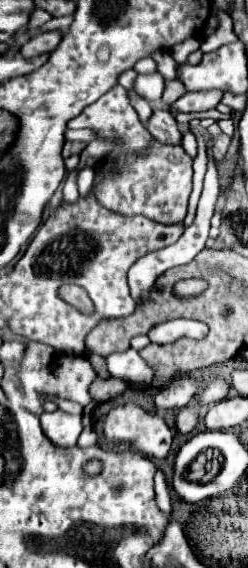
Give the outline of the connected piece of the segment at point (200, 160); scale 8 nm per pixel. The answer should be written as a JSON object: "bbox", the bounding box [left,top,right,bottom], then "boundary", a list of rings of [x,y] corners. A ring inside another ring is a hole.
{"bbox":[183,126,208,226],"boundary":[[[189,126],[189,130],[191,130],[191,132],[197,136],[198,152],[193,161],[193,186],[189,198],[187,215],[185,216],[185,220],[183,220],[183,222],[185,222],[185,226],[189,226],[189,224],[191,224],[191,222],[193,222],[195,219],[197,205],[201,196],[204,176],[208,164],[205,136],[203,136],[203,132],[201,132],[199,128],[195,128],[195,126]]]}

